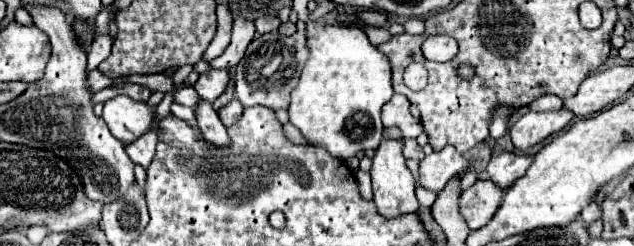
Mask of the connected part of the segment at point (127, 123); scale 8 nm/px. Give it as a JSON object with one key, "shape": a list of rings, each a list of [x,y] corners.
{"shape":[[[117,96],[105,102],[103,120],[115,138],[121,142],[135,142],[157,122],[157,112],[147,102],[137,102],[129,96]]]}

